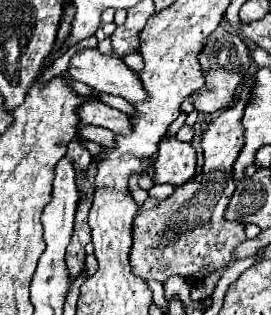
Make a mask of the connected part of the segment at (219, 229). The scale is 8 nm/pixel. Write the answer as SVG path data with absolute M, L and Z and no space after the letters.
M253 79L241 91L239 101L223 111L205 131L201 139L203 147L203 169L183 187L177 187L175 193L167 199L161 199L155 209L139 211L133 221L133 245L131 245L131 267L141 279L165 281L171 275L193 277L211 273L217 267L229 265L233 249L245 241L245 225L227 221L225 209L235 191L235 181L231 167L243 147L243 109L249 101Z

